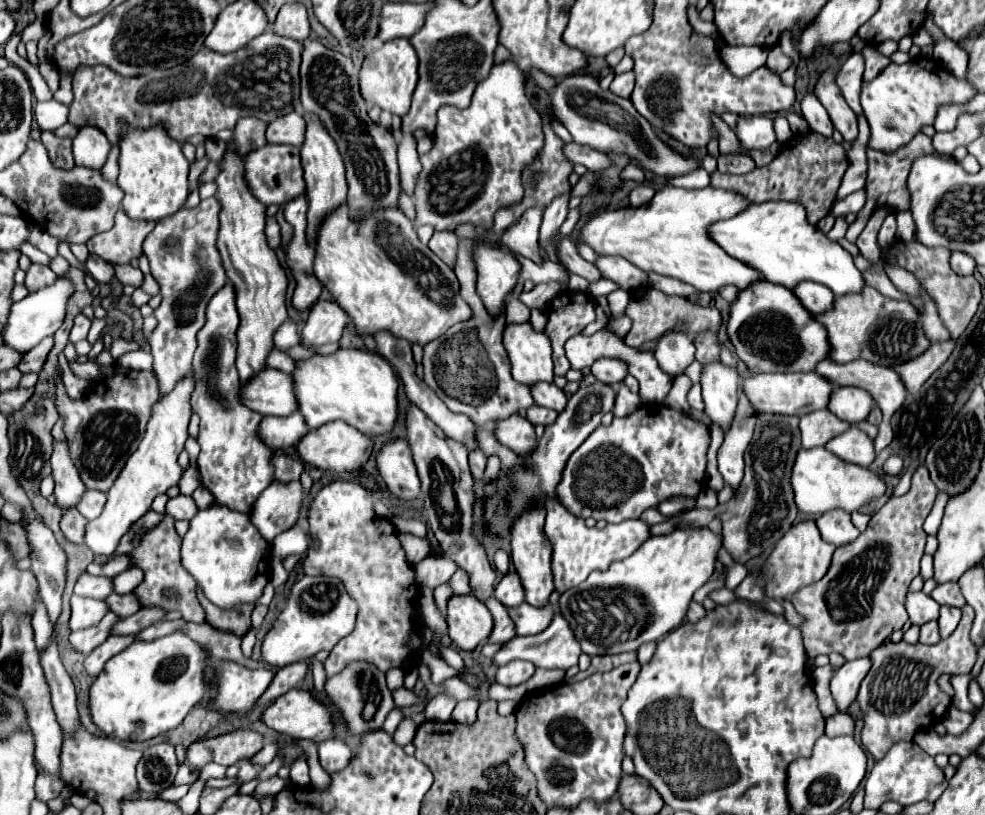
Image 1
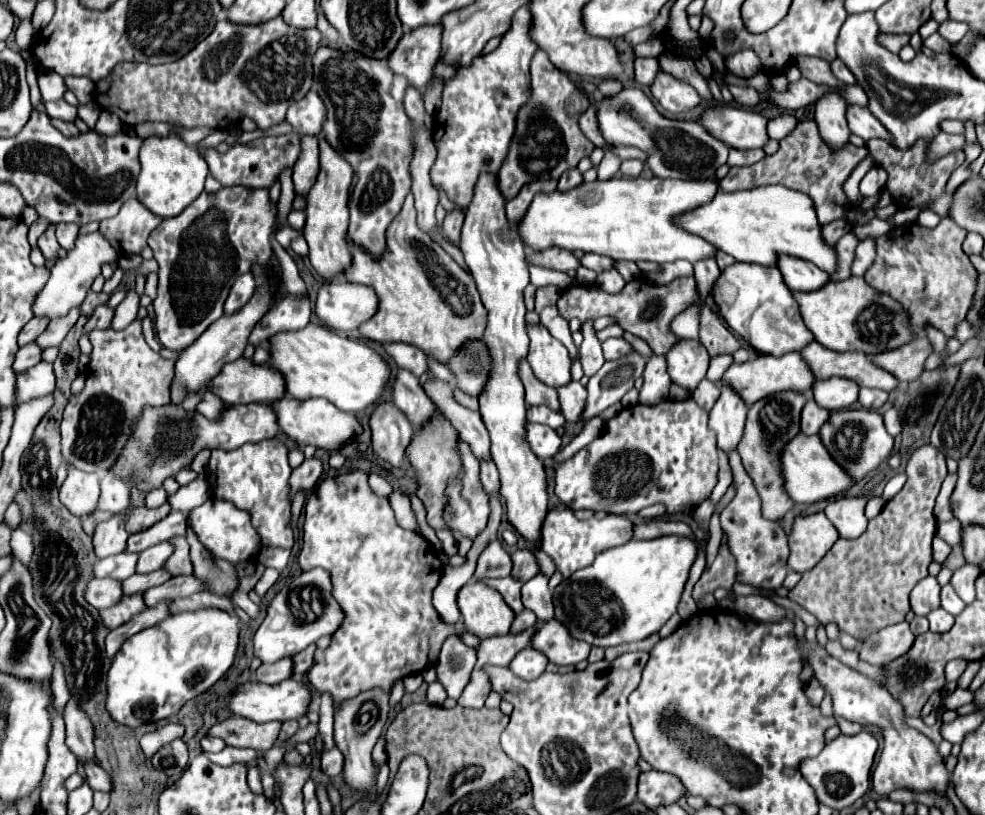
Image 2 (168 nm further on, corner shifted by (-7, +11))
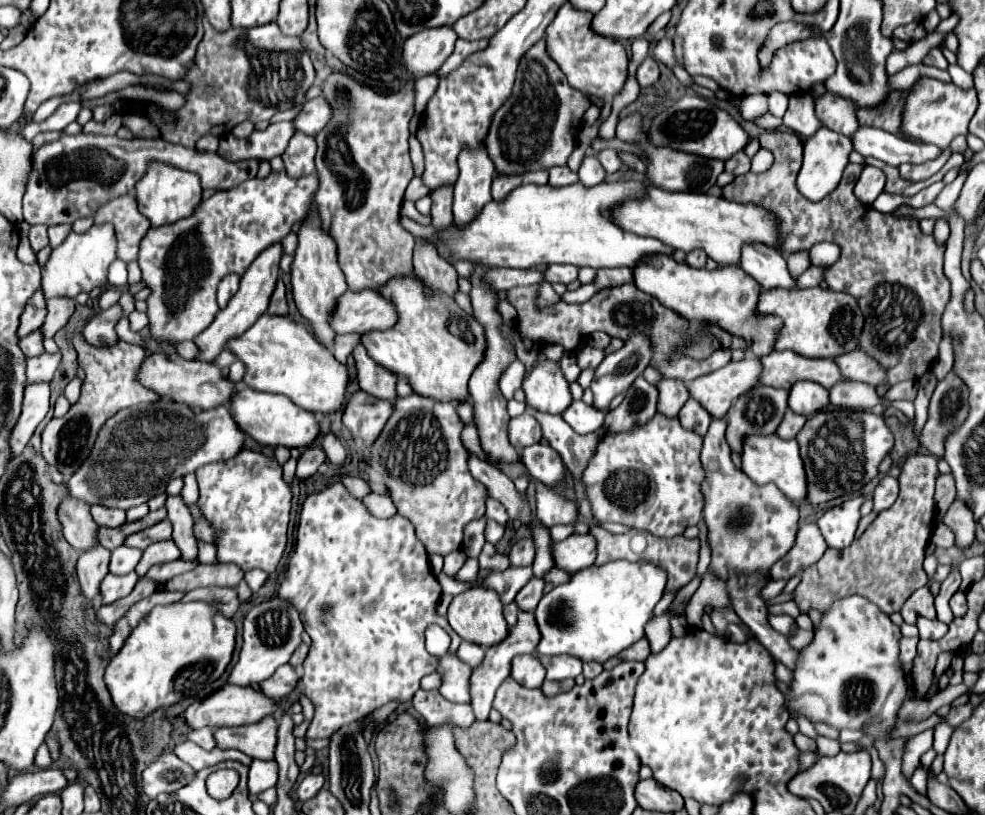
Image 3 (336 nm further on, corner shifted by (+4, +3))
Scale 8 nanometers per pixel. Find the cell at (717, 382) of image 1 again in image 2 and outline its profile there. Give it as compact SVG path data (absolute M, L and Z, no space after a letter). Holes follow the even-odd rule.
M720 385L720 389L722 395L710 411L708 427L716 433L718 449L730 453L742 439L748 407L740 401L740 397L736 397L736 393L732 393L732 389L724 389L724 385Z

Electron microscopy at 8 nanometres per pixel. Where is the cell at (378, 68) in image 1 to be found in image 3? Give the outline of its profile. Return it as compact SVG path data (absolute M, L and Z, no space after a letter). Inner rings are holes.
M451 27L423 29L409 37L403 45L403 63L411 77L433 75L453 53L457 35Z

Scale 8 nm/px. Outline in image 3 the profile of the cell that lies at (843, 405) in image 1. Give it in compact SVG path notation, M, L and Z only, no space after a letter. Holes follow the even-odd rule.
M799 381L789 391L789 407L805 417L829 407L829 389L815 385L813 381Z

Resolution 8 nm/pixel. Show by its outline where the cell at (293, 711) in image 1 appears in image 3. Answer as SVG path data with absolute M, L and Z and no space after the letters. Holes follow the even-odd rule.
M225 685L219 691L215 691L211 697L197 701L185 709L185 721L191 729L201 727L239 727L249 725L255 721L265 719L267 715L273 715L279 709L279 703L271 697L265 697L265 693L253 689L253 687L241 687L241 685Z

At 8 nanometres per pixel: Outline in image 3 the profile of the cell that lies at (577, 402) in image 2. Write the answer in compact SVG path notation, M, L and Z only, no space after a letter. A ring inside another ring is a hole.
M571 401L569 409L565 409L563 419L571 425L571 429L579 435L591 433L591 431L599 431L605 423L605 413L585 405L583 401Z

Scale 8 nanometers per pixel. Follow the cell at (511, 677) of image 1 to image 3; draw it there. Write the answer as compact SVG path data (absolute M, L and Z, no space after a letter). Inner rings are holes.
M517 655L511 663L511 677L525 687L541 687L545 669L535 655Z

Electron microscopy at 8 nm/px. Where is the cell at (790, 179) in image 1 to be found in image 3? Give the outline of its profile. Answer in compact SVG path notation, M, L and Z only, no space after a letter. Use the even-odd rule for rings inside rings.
M767 131L759 137L761 147L769 149L775 157L775 163L771 169L763 173L745 173L735 177L729 185L723 187L723 197L737 203L757 203L767 209L771 209L779 221L781 221L781 249L783 255L789 255L793 251L799 251L803 247L813 247L819 241L833 241L841 245L841 257L837 263L833 263L825 271L825 281L829 289L833 291L847 291L849 295L857 297L863 315L865 315L865 327L861 333L859 349L875 357L883 367L887 367L887 381L889 385L895 385L905 379L919 379L935 361L939 341L941 341L941 313L945 311L945 305L949 303L949 279L943 273L943 253L945 245L937 245L933 235L923 235L919 231L917 219L895 219L889 213L879 213L871 205L861 203L853 195L855 178L859 178L863 166L849 163L837 189L829 193L825 199L813 203L805 199L795 185L797 173L801 169L801 155L803 145L801 139L791 131Z

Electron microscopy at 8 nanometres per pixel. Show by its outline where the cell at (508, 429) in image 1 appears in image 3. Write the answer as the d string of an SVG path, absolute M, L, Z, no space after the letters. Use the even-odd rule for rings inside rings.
M529 445L521 451L521 463L529 475L543 485L555 485L565 479L565 469L559 453L547 445Z

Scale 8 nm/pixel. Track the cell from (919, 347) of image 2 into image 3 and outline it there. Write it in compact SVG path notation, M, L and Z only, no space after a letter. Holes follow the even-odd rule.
M845 353L835 361L843 377L851 381L863 381L869 385L879 385L881 381L885 381L885 369L881 369L881 365L877 365L877 361L873 361L873 357L869 357L867 353Z

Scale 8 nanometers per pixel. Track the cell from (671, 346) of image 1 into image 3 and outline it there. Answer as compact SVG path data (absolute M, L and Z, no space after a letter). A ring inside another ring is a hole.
M663 379L659 381L657 389L659 389L657 409L669 417L677 415L679 409L689 399L689 389L685 389L685 383L681 379Z

